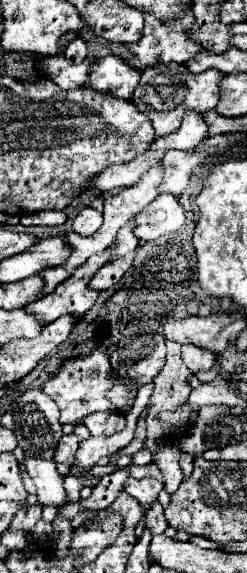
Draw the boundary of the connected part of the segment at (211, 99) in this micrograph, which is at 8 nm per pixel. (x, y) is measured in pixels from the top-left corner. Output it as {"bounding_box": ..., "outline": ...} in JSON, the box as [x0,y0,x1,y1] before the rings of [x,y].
{"bounding_box":[130,64,224,136],"outline":[[[170,64],[170,66],[158,66],[158,68],[144,68],[140,82],[136,86],[136,92],[132,92],[130,102],[148,116],[152,122],[152,128],[156,136],[168,136],[180,128],[182,114],[186,112],[206,112],[214,110],[220,100],[220,80],[224,74],[218,74],[214,70],[202,72],[202,76],[192,76],[184,68],[184,64]]]}

